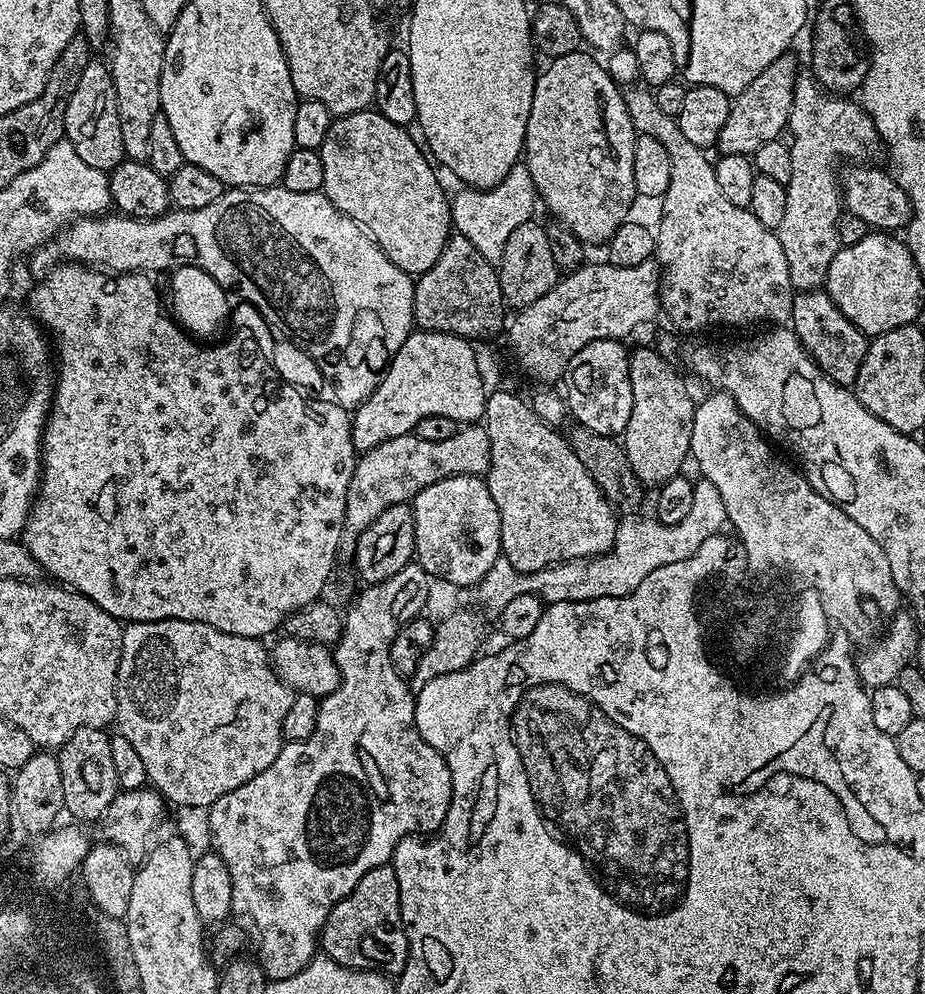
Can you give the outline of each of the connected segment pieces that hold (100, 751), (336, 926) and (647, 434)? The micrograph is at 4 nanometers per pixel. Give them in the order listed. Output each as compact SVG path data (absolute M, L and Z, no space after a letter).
M80 728L58 750L64 807L73 821L99 821L118 793L114 762L110 758L110 736L106 733L104 728Z
M391 863L362 874L358 886L332 907L318 944L323 955L342 966L382 972L389 978L399 977L408 961L408 939L400 917L398 874Z
M655 347L632 348L628 357L630 366L630 390L632 391L632 409L630 410L630 422L626 422L626 430L622 433L622 445L626 458L633 468L634 474L644 486L659 486L670 478L681 475L684 463L689 463L692 447L690 446L690 434L694 426L694 414L697 401L692 400L688 393L688 384L676 373L673 361L656 351Z

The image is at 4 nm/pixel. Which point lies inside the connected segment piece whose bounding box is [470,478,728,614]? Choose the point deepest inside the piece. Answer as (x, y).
(641, 546)

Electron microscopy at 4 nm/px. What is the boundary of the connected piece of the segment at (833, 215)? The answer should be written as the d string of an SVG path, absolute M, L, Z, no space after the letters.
M811 74L796 77L786 132L789 137L792 135L792 140L787 141L790 150L790 182L786 185L786 214L782 218L782 226L774 231L778 242L782 242L782 254L786 254L786 266L790 270L793 289L796 292L814 292L825 287L830 262L834 262L834 254L842 246L838 232L842 213L842 184L838 179L836 164L875 161L872 159L879 152L881 155L882 145L874 122L859 103L847 95L826 91Z

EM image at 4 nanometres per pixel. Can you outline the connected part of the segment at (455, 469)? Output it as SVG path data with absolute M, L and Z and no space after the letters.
M473 422L457 427L452 437L442 442L427 440L409 434L390 438L382 446L374 446L357 459L350 486L346 490L346 518L338 553L341 561L355 561L356 543L360 535L386 510L395 504L406 504L413 500L426 486L442 482L451 476L483 477L490 466L490 438L483 423Z

